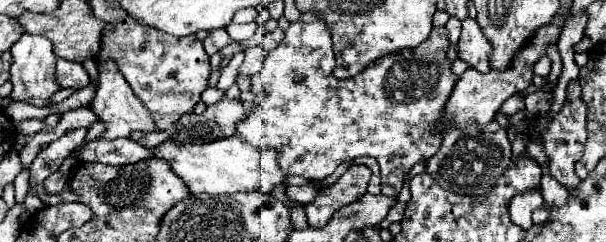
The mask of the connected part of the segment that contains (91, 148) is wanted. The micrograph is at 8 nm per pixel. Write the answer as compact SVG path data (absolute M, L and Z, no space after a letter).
M96 138L90 144L86 144L80 150L80 160L84 162L102 162L110 166L126 166L126 164L136 164L142 160L148 160L152 152L128 138L118 138L118 140L104 140Z

